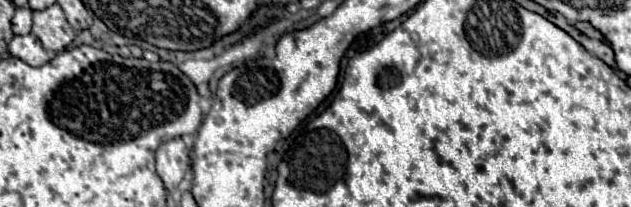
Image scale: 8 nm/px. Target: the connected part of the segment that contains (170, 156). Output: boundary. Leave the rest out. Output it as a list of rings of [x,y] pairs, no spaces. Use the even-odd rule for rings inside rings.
[[[174,137],[162,143],[156,151],[156,171],[162,177],[168,191],[178,187],[184,179],[184,169],[188,167],[188,147],[182,137]]]

